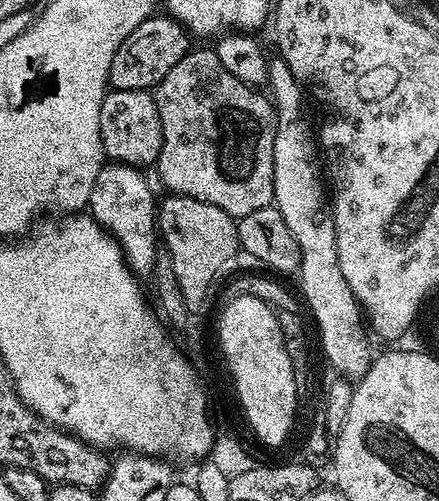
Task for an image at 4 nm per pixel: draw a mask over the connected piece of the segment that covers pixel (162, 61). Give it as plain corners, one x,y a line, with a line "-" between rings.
152,16
145,19
117,48
117,56
113,56
113,64
109,68
109,82
116,90
150,91
158,86
161,80
189,52
188,35
170,17

